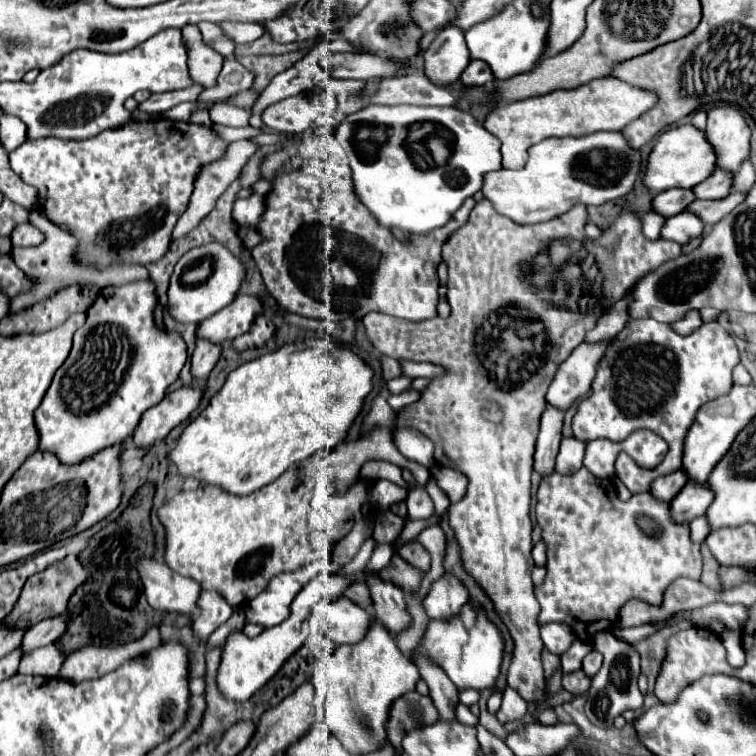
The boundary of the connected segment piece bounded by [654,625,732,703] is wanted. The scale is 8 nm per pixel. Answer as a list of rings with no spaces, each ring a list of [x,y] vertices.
[[[692,625],[686,631],[680,631],[674,637],[670,637],[668,655],[666,655],[666,661],[660,669],[656,689],[654,689],[656,697],[662,703],[674,703],[684,687],[688,687],[690,683],[698,681],[704,675],[716,675],[716,673],[726,675],[726,671],[732,671],[726,659],[725,648],[719,641],[719,636],[711,632],[705,627]]]

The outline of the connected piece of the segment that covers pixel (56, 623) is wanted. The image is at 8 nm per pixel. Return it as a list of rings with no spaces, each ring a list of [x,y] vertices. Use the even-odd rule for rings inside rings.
[[[66,611],[56,615],[56,617],[50,617],[50,619],[44,619],[40,623],[36,623],[34,627],[30,627],[24,635],[24,641],[22,641],[22,651],[28,653],[36,647],[44,647],[44,645],[50,645],[50,643],[56,643],[56,639],[62,637],[62,633],[66,631],[66,625],[68,625],[68,615]]]

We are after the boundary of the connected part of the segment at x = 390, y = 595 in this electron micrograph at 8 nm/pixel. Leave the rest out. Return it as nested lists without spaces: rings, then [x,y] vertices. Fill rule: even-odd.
[[[370,575],[366,583],[370,587],[370,595],[374,601],[376,621],[382,623],[392,637],[398,637],[412,623],[404,591],[398,591],[398,587],[390,587],[390,583],[378,583],[376,575]]]

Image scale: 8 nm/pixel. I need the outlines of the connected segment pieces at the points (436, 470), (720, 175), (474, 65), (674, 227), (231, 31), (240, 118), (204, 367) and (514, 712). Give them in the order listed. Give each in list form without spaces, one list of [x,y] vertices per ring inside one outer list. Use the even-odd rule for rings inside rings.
[[[434,465],[430,471],[438,487],[448,495],[450,503],[458,503],[466,495],[466,477],[460,471],[438,465]]]
[[[716,167],[716,171],[706,181],[698,183],[698,187],[694,187],[692,191],[696,193],[698,199],[722,199],[722,197],[730,195],[732,179],[734,179],[734,175],[730,171]]]
[[[472,59],[472,61],[470,61],[470,65],[462,71],[460,79],[462,79],[462,83],[466,83],[466,85],[470,85],[470,87],[472,87],[472,85],[484,85],[484,83],[494,81],[494,75],[492,75],[490,67],[486,67],[486,63],[484,63],[484,61]]]
[[[682,211],[682,213],[666,219],[666,223],[662,227],[662,237],[684,245],[690,239],[700,237],[704,233],[704,229],[706,229],[706,225],[704,225],[704,221],[696,213]]]
[[[224,21],[218,23],[220,29],[224,31],[224,35],[228,35],[236,44],[250,43],[256,41],[258,37],[264,35],[264,25],[260,23],[240,23],[240,21]]]
[[[218,105],[210,111],[210,119],[212,123],[218,125],[228,125],[228,127],[248,127],[248,119],[250,113],[248,111],[238,111],[236,107],[226,107],[226,105]]]
[[[196,339],[196,349],[192,353],[192,375],[198,381],[204,381],[210,371],[214,369],[214,365],[220,359],[220,351],[222,347],[216,343],[210,343],[206,339]]]
[[[506,687],[504,689],[504,697],[502,697],[502,705],[496,713],[498,721],[506,723],[506,721],[516,721],[516,719],[522,719],[524,713],[526,713],[526,707],[528,703],[518,695],[518,691]]]

